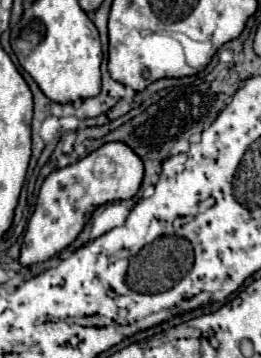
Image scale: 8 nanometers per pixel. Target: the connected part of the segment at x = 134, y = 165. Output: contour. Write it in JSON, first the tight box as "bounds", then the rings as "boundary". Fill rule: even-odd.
{"bounds":[18,142,144,266],"boundary":[[[122,142],[104,144],[98,150],[90,152],[88,156],[80,158],[78,162],[54,170],[40,188],[36,210],[28,222],[20,246],[18,262],[22,266],[32,266],[64,250],[68,244],[72,244],[78,238],[84,224],[90,220],[92,212],[98,206],[106,202],[132,198],[140,188],[142,176],[144,176],[142,160]]]}

